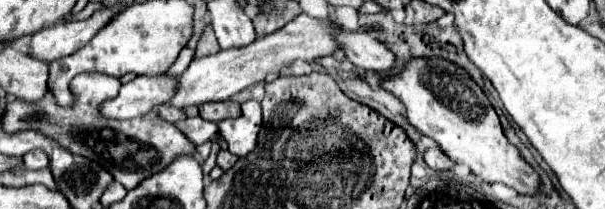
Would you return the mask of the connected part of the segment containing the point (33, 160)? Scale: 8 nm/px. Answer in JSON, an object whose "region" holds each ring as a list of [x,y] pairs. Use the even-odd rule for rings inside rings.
{"region":[[[35,148],[23,156],[23,164],[29,170],[41,170],[49,166],[49,156],[41,148]]]}

